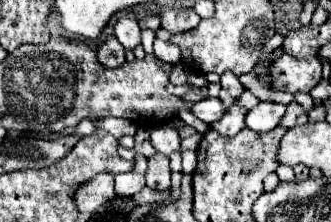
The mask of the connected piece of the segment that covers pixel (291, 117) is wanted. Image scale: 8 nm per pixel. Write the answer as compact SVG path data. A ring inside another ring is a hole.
M294 101L294 103L288 105L288 111L286 111L286 115L282 117L280 125L286 127L286 129L290 129L290 127L296 127L296 125L304 125L306 121L308 121L308 115L306 115L304 107Z

